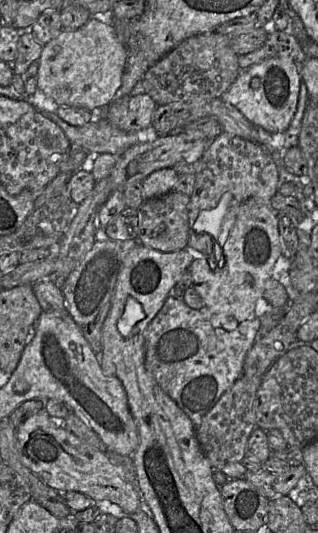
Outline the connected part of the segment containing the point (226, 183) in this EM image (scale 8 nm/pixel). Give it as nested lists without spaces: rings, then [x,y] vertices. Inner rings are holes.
[[[221,132],[214,138],[202,158],[200,159],[200,170],[196,174],[196,183],[192,194],[190,195],[189,213],[188,213],[188,237],[196,240],[200,234],[194,230],[194,224],[200,213],[204,210],[212,209],[217,206],[225,194],[232,194],[233,199],[241,203],[248,199],[258,199],[269,204],[272,197],[277,193],[278,188],[278,166],[273,157],[258,143],[247,141],[240,137]]]

